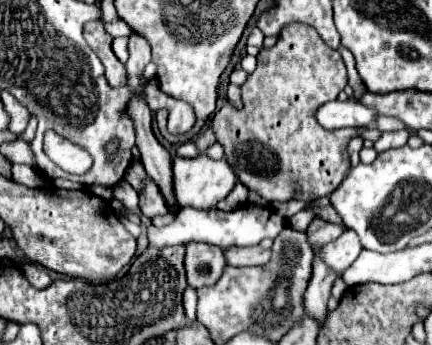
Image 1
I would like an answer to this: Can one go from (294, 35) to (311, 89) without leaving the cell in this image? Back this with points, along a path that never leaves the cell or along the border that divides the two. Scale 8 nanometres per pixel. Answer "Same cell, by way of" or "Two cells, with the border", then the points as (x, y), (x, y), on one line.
Same cell, by way of (306, 73)

